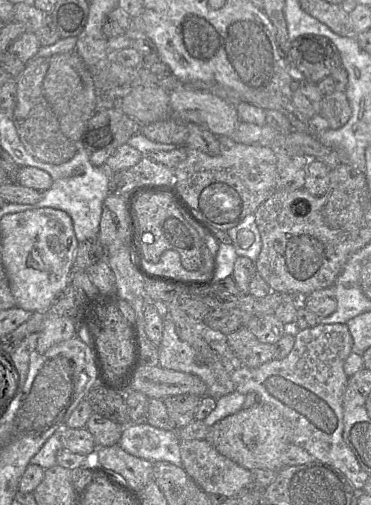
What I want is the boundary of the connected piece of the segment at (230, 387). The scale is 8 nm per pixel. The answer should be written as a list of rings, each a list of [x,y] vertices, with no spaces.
[[[170,318],[163,319],[162,339],[158,348],[159,366],[164,369],[190,373],[198,376],[207,386],[207,395],[215,399],[235,391],[231,376],[219,355],[211,348],[194,348],[181,340]]]

